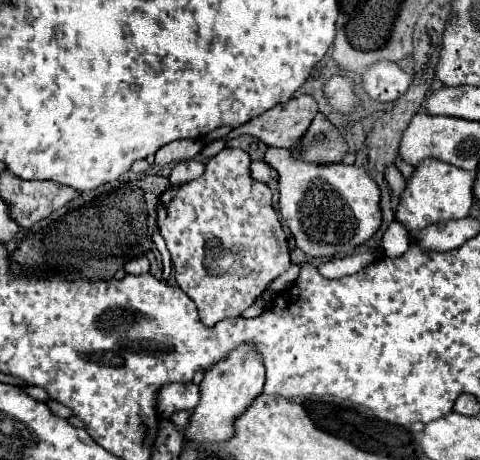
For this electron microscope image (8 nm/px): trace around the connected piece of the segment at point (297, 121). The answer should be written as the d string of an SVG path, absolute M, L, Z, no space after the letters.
M296 96L296 98L288 100L288 102L284 102L280 106L274 106L272 110L260 114L260 118L254 118L252 122L246 122L244 126L233 129L222 139L228 142L242 134L250 134L250 136L258 138L260 142L264 142L266 146L276 146L276 148L286 148L290 152L296 152L296 150L300 150L302 136L306 134L308 126L312 124L316 112L318 112L318 106L316 106L312 96Z

